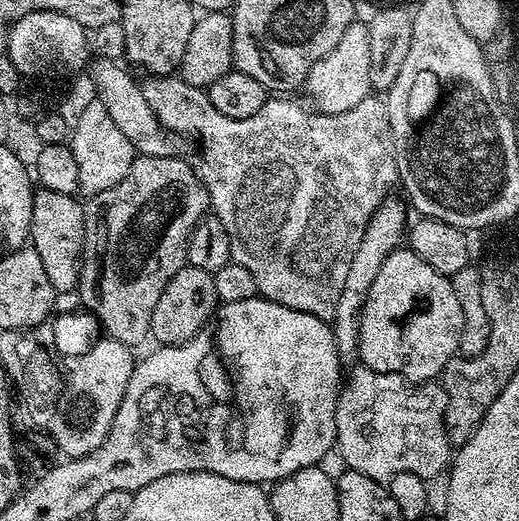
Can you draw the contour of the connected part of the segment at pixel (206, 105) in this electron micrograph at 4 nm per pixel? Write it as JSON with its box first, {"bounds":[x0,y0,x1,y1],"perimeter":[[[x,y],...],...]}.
{"bounds":[141,75,399,319],"perimeter":[[[150,75],[145,79],[141,82],[144,99],[163,129],[175,135],[198,136],[202,144],[196,172],[210,197],[213,216],[224,223],[230,236],[230,260],[252,271],[259,294],[267,301],[323,319],[333,318],[368,219],[382,200],[391,196],[390,188],[399,184],[385,100],[377,101],[377,96],[371,95],[356,103],[352,111],[323,113],[290,101],[294,99],[268,99],[252,119],[228,119],[212,107],[206,89],[192,87],[181,76]]]}

